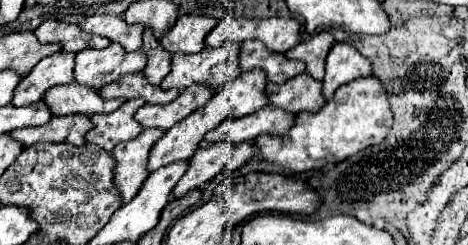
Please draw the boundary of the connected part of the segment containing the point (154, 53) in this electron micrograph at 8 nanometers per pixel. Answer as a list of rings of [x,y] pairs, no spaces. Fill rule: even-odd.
[[[144,30],[142,40],[144,40],[142,52],[146,54],[146,60],[148,60],[142,74],[146,80],[152,82],[152,86],[160,86],[164,76],[170,72],[170,56],[168,52],[164,52],[160,42],[156,42],[156,38],[152,36],[152,30]]]

